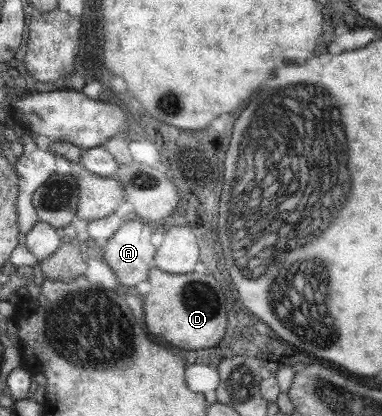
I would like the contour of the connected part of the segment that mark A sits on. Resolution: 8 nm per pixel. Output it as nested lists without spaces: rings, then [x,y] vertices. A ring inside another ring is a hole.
[[[140,221],[122,225],[103,248],[103,259],[114,269],[122,285],[136,285],[148,279],[154,259],[154,245],[150,243],[152,229]]]

